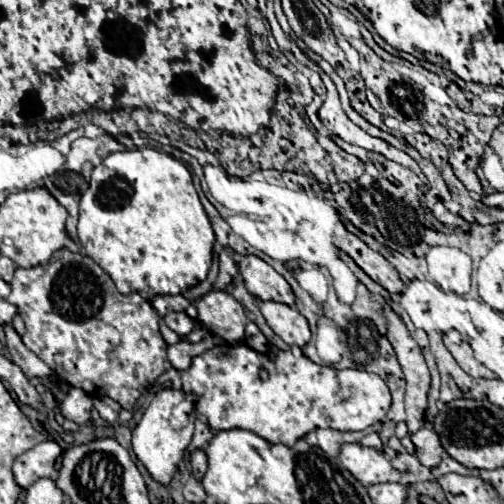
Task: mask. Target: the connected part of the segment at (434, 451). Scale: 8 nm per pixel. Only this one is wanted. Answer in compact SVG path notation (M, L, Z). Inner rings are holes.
M418 430L416 434L410 436L414 446L416 446L416 458L428 466L428 468L434 468L436 464L440 464L440 452L442 452L442 446L440 446L440 440L438 440L438 434L434 430Z

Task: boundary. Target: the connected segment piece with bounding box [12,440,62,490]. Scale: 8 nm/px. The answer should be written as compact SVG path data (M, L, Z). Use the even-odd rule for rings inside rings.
M40 442L32 450L16 458L12 472L20 488L28 490L40 478L52 478L56 474L54 462L62 454L62 448L56 442Z

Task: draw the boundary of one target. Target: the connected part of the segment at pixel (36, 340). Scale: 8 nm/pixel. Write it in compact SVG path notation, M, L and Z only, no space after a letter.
M62 248L48 264L18 268L10 286L12 292L8 302L18 306L18 312L26 324L26 334L22 336L24 344L52 368L58 380L68 382L70 386L80 386L90 396L110 396L124 410L132 410L146 386L154 382L166 368L170 368L166 360L168 344L160 334L160 318L152 304L140 294L120 294L112 278L86 254L74 254Z

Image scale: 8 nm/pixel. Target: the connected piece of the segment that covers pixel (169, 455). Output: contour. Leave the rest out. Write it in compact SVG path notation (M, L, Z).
M162 390L154 396L154 400L150 402L148 410L144 412L142 420L138 422L138 426L134 428L132 432L132 448L134 448L134 454L136 458L144 464L144 468L150 472L150 476L160 482L160 484L170 484L176 470L178 470L178 464L192 440L192 432L194 432L194 416L188 416L188 424L182 426L182 430L174 428L172 426L172 410L186 400L186 394L183 390Z

